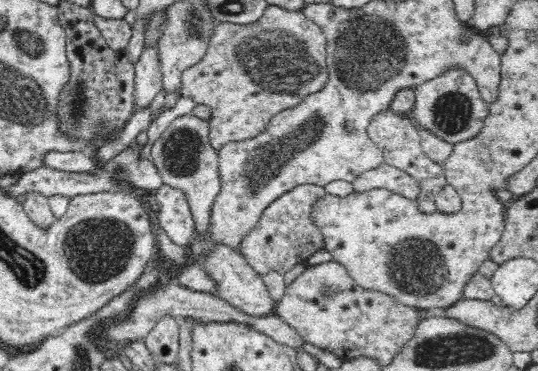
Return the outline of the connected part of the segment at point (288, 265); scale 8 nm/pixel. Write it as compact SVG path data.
M299 185L264 209L257 225L241 239L238 247L257 274L279 272L284 276L294 265L305 262L310 254L324 248L323 234L311 220L311 205L325 193L325 188L318 185Z

